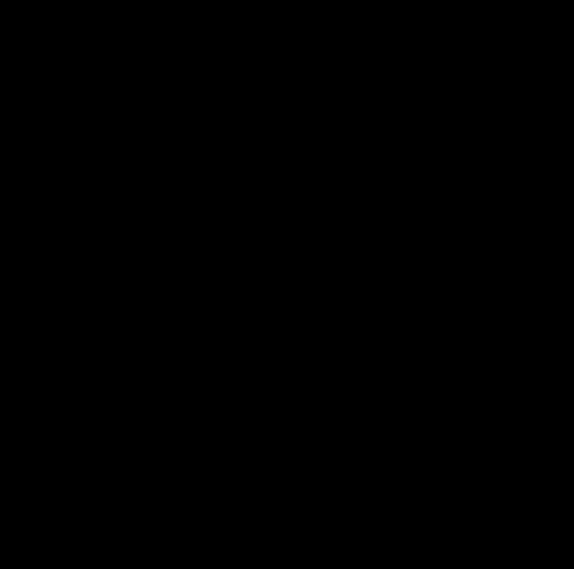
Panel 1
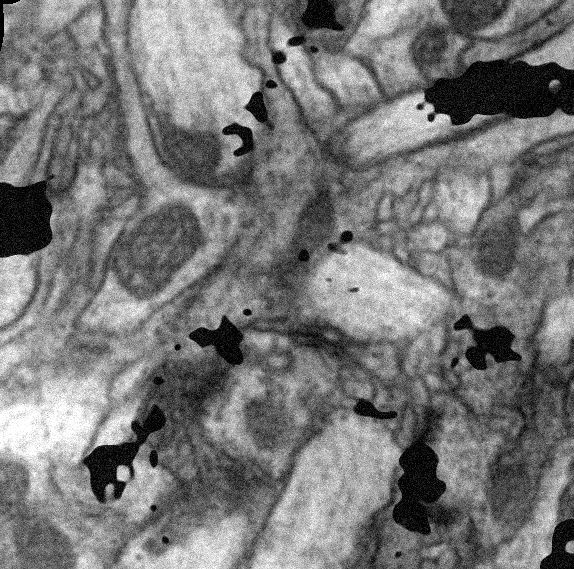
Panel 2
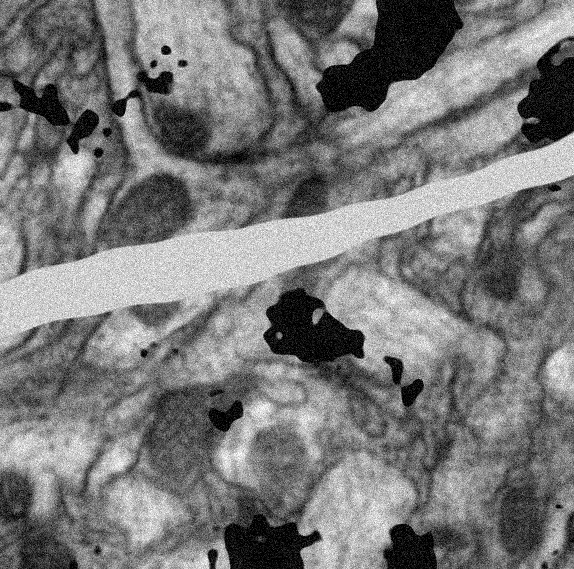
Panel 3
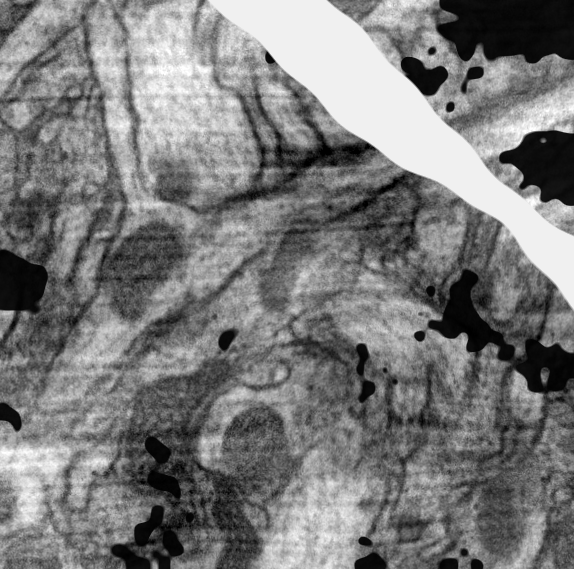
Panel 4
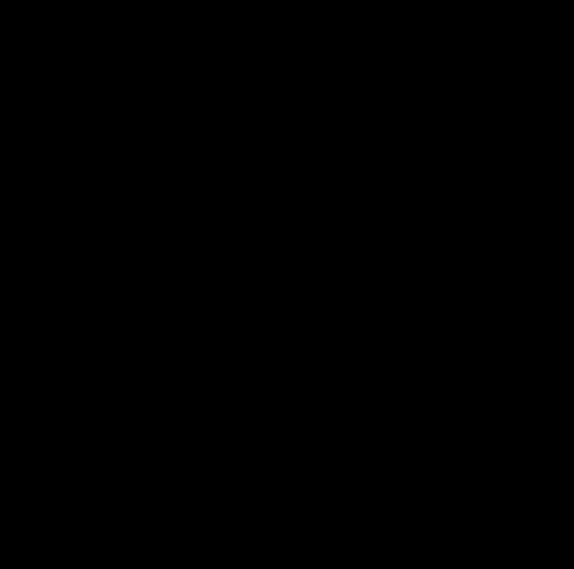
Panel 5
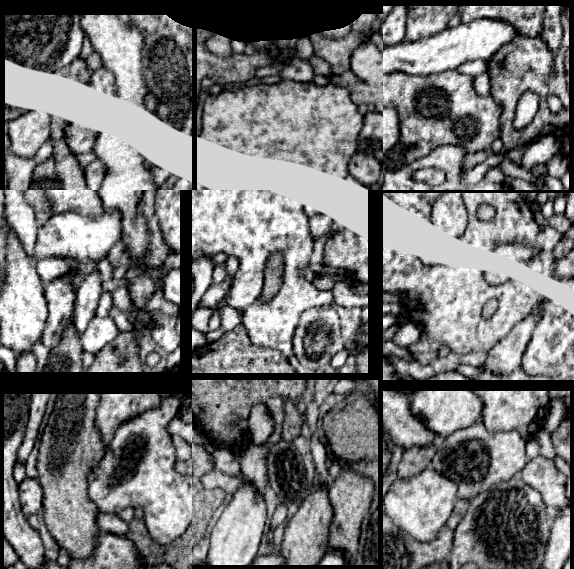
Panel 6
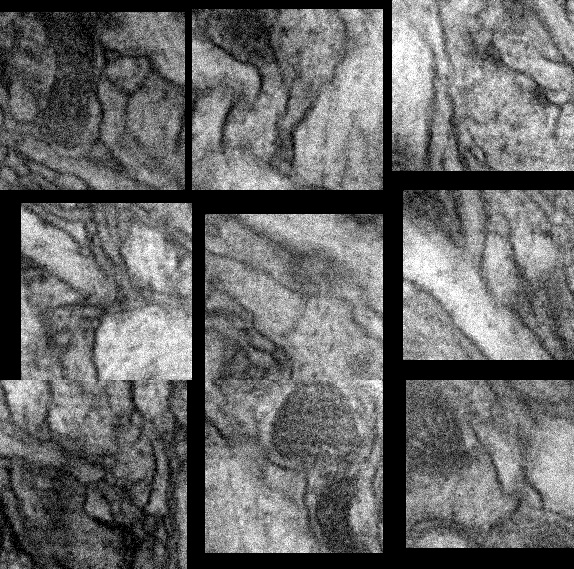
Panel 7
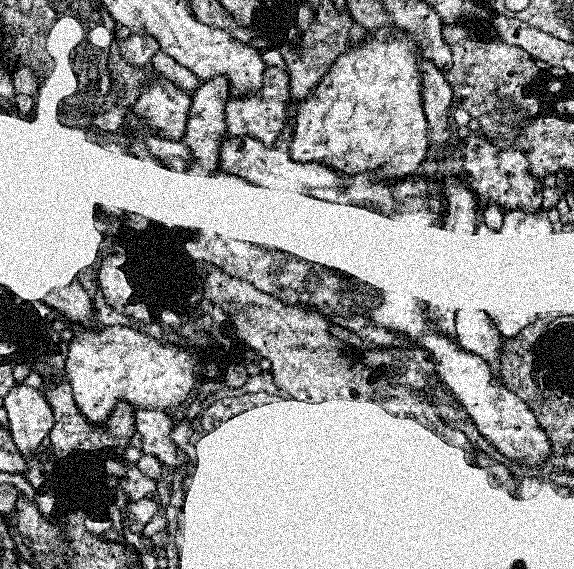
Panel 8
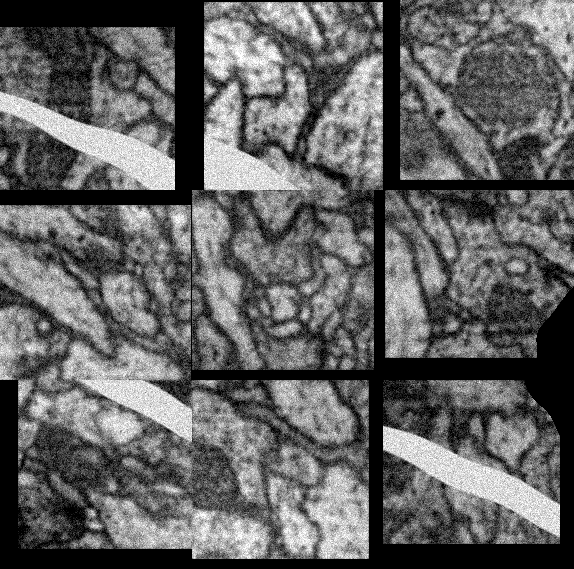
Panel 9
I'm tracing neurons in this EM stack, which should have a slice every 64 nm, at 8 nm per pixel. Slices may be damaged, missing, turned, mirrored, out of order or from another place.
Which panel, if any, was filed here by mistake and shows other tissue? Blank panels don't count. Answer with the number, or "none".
6

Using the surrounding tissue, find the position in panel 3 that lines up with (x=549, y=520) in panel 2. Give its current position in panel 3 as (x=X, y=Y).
(x=557, y=543)

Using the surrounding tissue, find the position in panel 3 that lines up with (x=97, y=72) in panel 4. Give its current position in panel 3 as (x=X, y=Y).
(x=100, y=15)

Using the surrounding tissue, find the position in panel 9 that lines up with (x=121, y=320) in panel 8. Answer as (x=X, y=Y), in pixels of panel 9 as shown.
(x=119, y=323)

